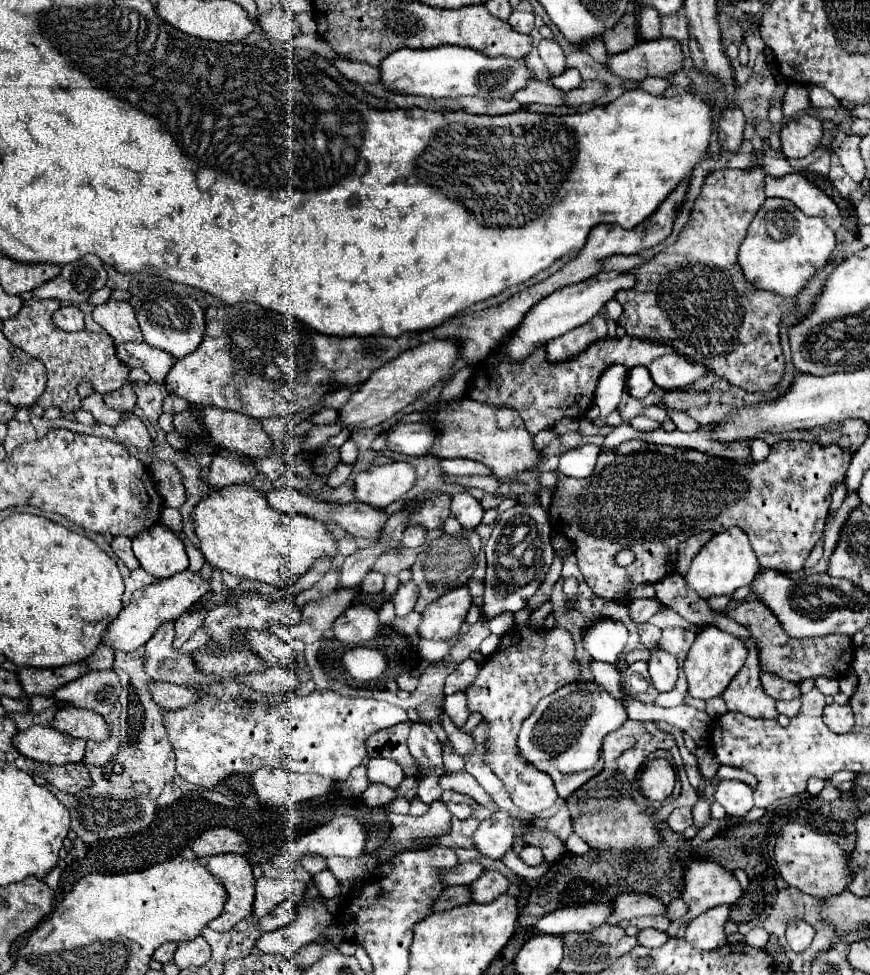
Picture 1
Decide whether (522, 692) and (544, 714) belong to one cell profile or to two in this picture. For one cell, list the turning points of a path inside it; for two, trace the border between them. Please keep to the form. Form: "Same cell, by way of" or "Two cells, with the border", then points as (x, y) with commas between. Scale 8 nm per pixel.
Two cells, with the border (518, 744), (518, 736), (522, 724), (532, 715), (538, 702), (542, 698), (570, 684)

